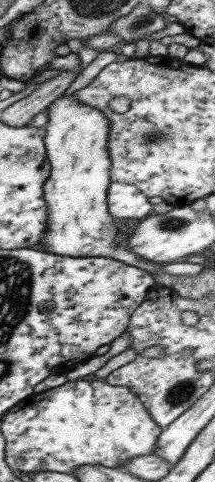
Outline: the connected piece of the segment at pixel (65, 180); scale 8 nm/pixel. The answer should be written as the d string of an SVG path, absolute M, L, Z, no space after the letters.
M73 94L61 96L53 100L47 108L47 122L43 128L45 132L45 154L51 164L51 174L47 177L43 187L43 200L47 212L49 212L49 232L45 232L45 248L43 252L57 252L57 256L73 256L85 258L85 256L99 256L110 258L127 264L128 266L143 271L146 276L154 278L155 285L170 287L175 275L162 272L164 264L148 262L131 253L129 249L115 244L116 225L115 219L107 210L106 193L110 183L109 168L111 162L106 151L106 137L108 136L109 120L97 110L81 104Z

